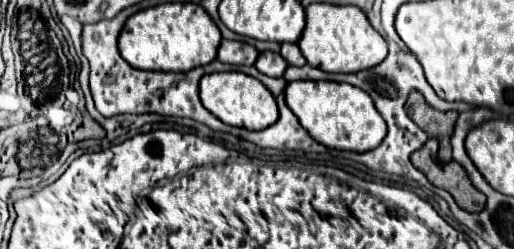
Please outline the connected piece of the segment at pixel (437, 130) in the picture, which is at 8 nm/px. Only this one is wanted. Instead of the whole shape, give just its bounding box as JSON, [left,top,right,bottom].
[407,91,459,163]

